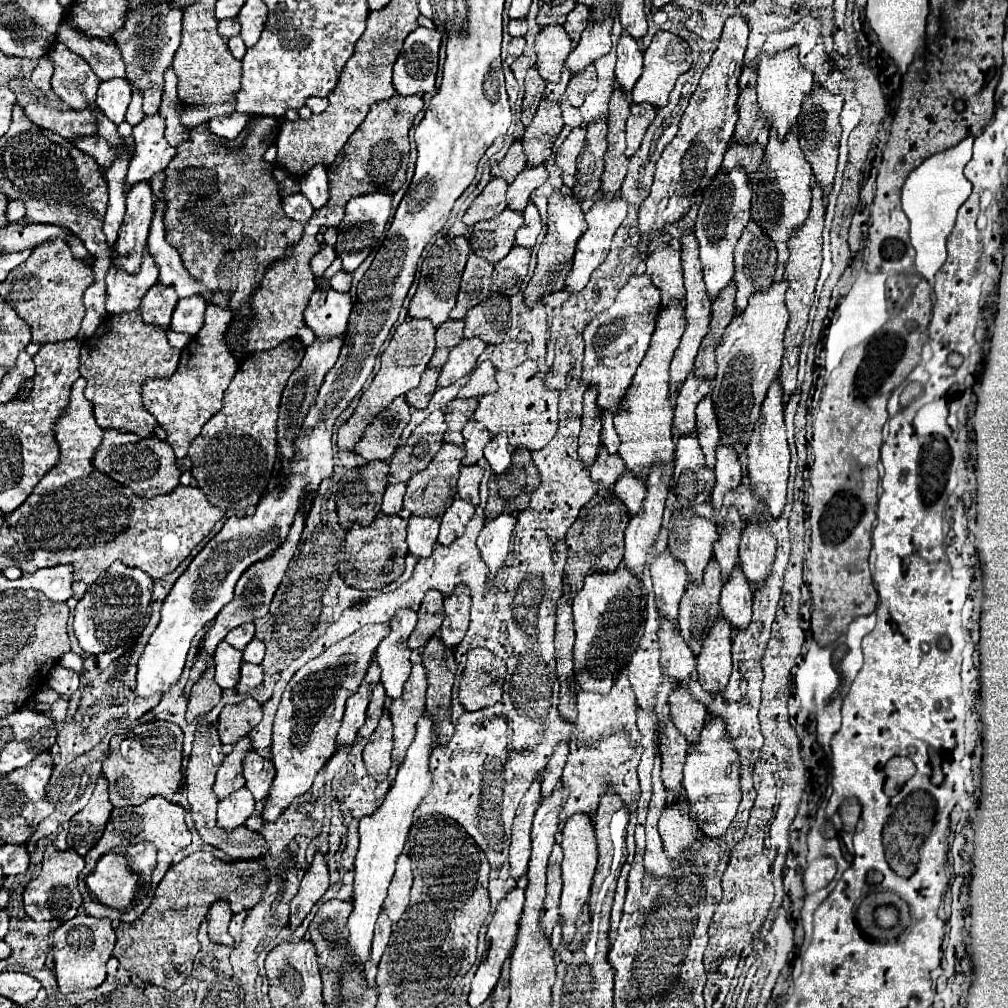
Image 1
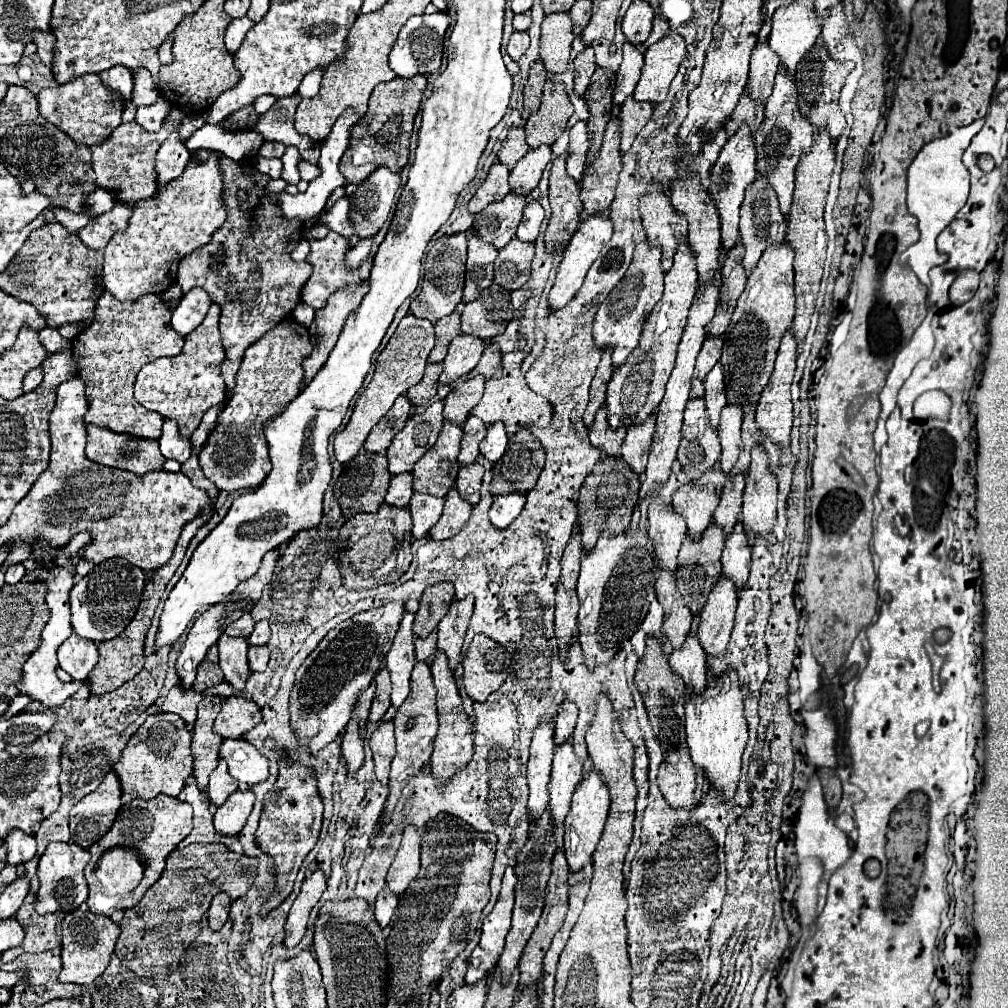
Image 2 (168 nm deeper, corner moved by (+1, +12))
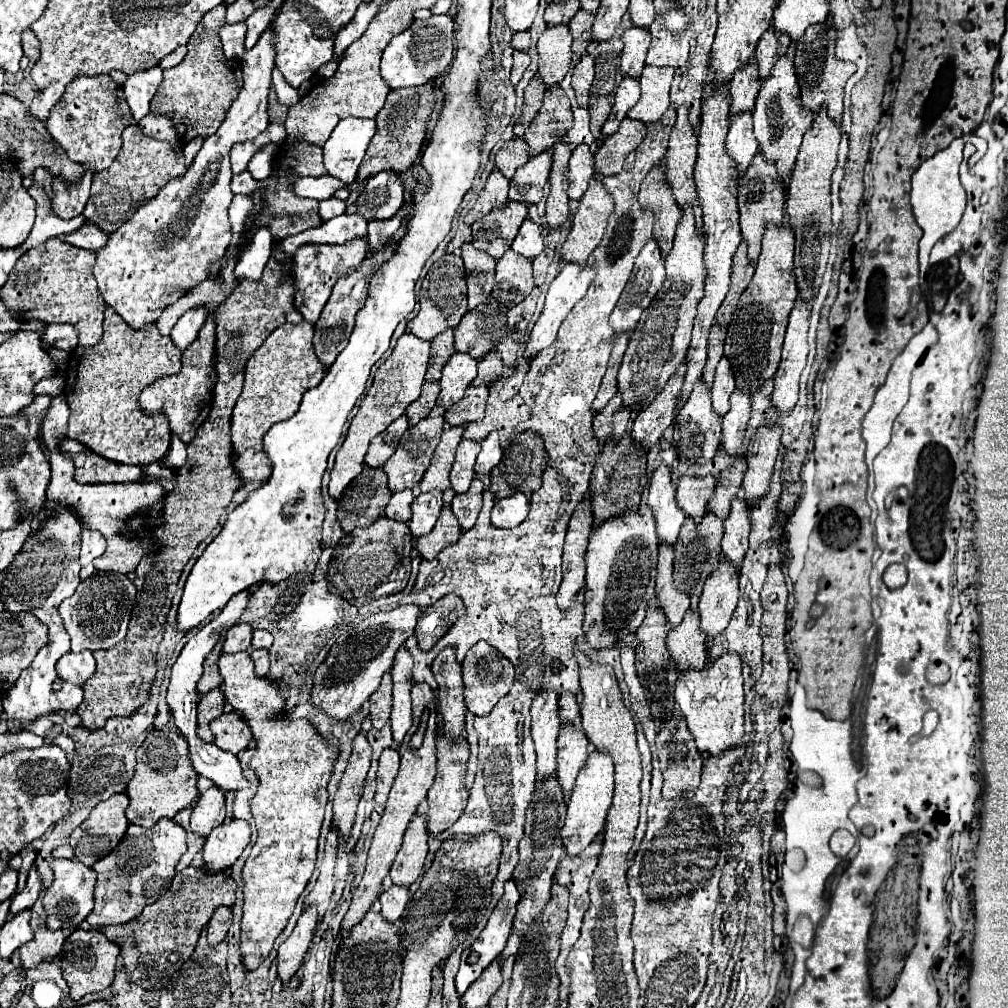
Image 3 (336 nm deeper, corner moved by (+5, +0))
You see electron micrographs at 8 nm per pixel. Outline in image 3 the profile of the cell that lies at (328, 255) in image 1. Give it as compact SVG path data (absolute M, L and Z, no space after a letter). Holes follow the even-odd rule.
M365 237L349 241L347 245L303 245L297 249L297 253L293 257L293 261L295 261L293 281L297 285L295 309L305 317L305 321L309 321L309 323L317 321L337 279L349 275L365 259L365 255L367 255L367 239Z

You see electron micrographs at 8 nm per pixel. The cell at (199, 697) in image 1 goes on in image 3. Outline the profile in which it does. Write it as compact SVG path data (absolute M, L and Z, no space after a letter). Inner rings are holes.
M221 641L213 647L213 651L207 655L207 659L205 659L205 673L201 675L201 679L199 679L199 683L197 683L197 691L201 693L201 695L205 695L207 691L211 691L211 689L215 689L215 687L219 687L221 685L221 675L219 675L219 667L217 667L217 659L219 659L219 655L221 655Z

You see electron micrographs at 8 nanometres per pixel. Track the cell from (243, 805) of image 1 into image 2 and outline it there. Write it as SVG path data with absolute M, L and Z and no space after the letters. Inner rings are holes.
M235 791L223 807L217 807L213 815L213 827L217 835L239 835L251 815L255 803L255 795L251 791Z

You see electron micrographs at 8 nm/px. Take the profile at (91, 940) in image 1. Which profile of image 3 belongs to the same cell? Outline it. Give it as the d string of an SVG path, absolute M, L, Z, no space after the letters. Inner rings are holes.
M75 929L63 943L61 951L61 971L63 979L67 981L71 999L81 999L87 993L99 993L111 985L115 977L115 965L119 957L119 945L109 941L101 931L93 929Z

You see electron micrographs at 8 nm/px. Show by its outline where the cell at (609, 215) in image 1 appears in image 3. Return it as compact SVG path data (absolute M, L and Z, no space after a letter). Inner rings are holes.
M569 261L569 263L563 265L561 273L553 279L553 283L551 283L551 287L549 287L549 291L547 291L547 297L545 297L545 309L543 309L539 321L535 323L533 331L531 331L531 339L529 339L529 343L527 343L525 357L535 357L535 353L539 353L541 349L549 347L549 345L555 341L559 325L561 325L563 319L569 315L569 311L575 307L575 303L587 293L587 287L591 285L593 277L595 277L595 267L593 267L593 265L581 267L579 263L573 263L573 261Z

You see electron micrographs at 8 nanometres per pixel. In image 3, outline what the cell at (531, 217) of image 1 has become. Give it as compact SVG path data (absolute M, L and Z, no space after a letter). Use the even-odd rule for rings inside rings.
M525 219L511 249L527 259L535 259L543 251L543 237L541 237L541 227L533 223L531 219Z

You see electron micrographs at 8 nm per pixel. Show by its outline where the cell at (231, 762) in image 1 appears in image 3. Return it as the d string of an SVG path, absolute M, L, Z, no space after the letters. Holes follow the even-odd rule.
M213 785L203 795L199 795L199 801L191 813L191 829L197 835L207 837L213 827L223 823L223 819L225 819L225 795L219 787Z

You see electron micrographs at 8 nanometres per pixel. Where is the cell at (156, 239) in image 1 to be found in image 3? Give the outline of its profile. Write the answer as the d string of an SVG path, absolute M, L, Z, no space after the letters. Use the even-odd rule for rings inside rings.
M149 111L137 125L141 127L141 131L143 131L145 135L155 137L155 139L161 139L161 141L167 141L167 143L171 143L171 147L173 147L175 153L181 153L179 135L177 135L173 123L171 123L165 115Z

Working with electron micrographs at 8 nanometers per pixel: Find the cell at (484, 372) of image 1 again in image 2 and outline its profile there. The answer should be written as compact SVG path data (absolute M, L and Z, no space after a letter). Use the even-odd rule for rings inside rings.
M489 343L483 351L483 357L481 361L477 363L477 367L467 375L467 377L475 377L475 375L485 375L487 379L489 377L499 377L501 371L503 371L503 365L501 365L501 349L497 343Z

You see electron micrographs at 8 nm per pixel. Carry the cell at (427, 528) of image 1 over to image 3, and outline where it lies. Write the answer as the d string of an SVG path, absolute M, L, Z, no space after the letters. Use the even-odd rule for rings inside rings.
M431 491L431 493L421 493L419 497L415 497L413 505L413 517L409 521L409 529L413 533L415 539L429 535L435 521L439 519L439 513L443 509L443 501L441 501L441 491Z

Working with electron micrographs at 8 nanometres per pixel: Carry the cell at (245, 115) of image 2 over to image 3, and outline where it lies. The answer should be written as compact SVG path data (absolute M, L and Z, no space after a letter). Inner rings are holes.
M267 29L253 49L249 49L241 63L243 63L243 89L237 97L237 101L227 111L225 121L217 129L217 133L209 135L203 141L201 151L193 159L191 167L187 167L185 175L171 179L157 197L143 203L137 213L123 223L115 233L109 235L109 241L103 249L97 251L97 263L93 267L93 275L99 283L99 293L103 295L105 303L111 305L133 329L141 329L143 325L155 323L161 315L161 311L175 303L179 297L183 297L187 291L191 291L195 285L199 285L203 279L207 279L209 265L223 257L229 241L231 241L231 225L227 219L227 209L233 199L233 191L229 187L231 183L231 167L229 167L229 149L235 143L243 143L249 139L255 139L259 133L263 133L269 125L267 119L267 107L269 107L269 93L271 93L271 71L273 71L273 57L275 49L271 49L271 29Z

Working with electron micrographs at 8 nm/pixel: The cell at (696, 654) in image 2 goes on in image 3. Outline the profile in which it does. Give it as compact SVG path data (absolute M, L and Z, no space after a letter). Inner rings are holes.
M687 611L679 629L669 631L667 651L679 671L703 669L707 665L707 639L699 633L699 613Z

